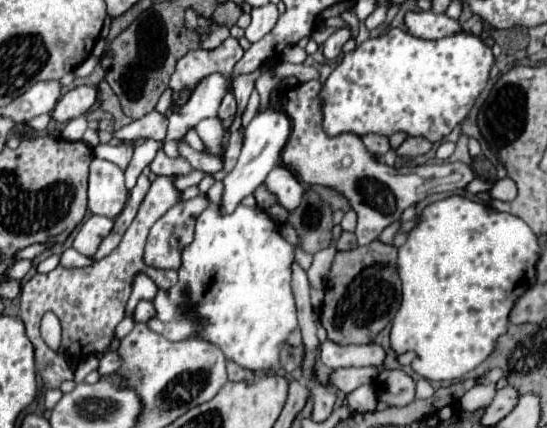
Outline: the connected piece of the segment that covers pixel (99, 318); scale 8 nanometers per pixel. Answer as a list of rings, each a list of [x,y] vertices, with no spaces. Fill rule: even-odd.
[[[156,177],[152,181],[152,187],[148,195],[144,197],[140,211],[128,231],[124,233],[120,245],[106,255],[104,259],[96,261],[92,267],[84,269],[68,269],[68,267],[56,267],[50,273],[36,273],[32,279],[28,279],[22,285],[20,293],[20,319],[26,325],[26,333],[36,349],[36,369],[48,389],[60,387],[62,381],[72,379],[74,363],[90,353],[104,353],[110,347],[110,341],[114,339],[116,325],[126,315],[126,301],[132,291],[132,277],[134,271],[144,271],[158,287],[168,291],[178,283],[176,271],[162,271],[148,267],[142,259],[144,243],[148,237],[150,227],[174,205],[178,203],[178,191],[172,185],[172,177]],[[44,313],[56,313],[56,317],[62,323],[62,347],[58,351],[50,349],[44,339],[40,337],[40,319]]]

